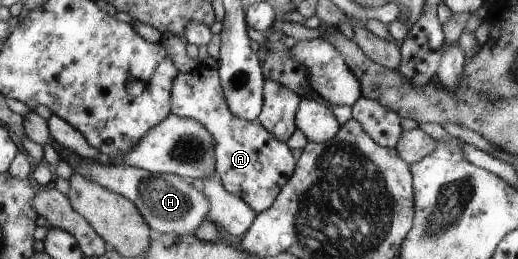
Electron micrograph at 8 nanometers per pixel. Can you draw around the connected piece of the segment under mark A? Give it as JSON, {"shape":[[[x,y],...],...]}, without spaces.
{"shape":[[[197,65],[187,74],[177,74],[172,87],[172,114],[197,120],[207,128],[213,136],[215,173],[229,193],[247,202],[258,215],[276,203],[281,188],[297,170],[297,160],[285,141],[273,137],[257,120],[242,120],[232,114],[216,69]]]}

